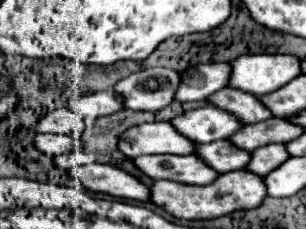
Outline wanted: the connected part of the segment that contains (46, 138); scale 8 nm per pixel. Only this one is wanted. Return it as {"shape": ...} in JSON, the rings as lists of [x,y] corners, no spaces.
{"shape":[[[37,134],[33,138],[33,146],[47,156],[59,156],[75,150],[77,142],[71,136],[61,136],[61,134]]]}

